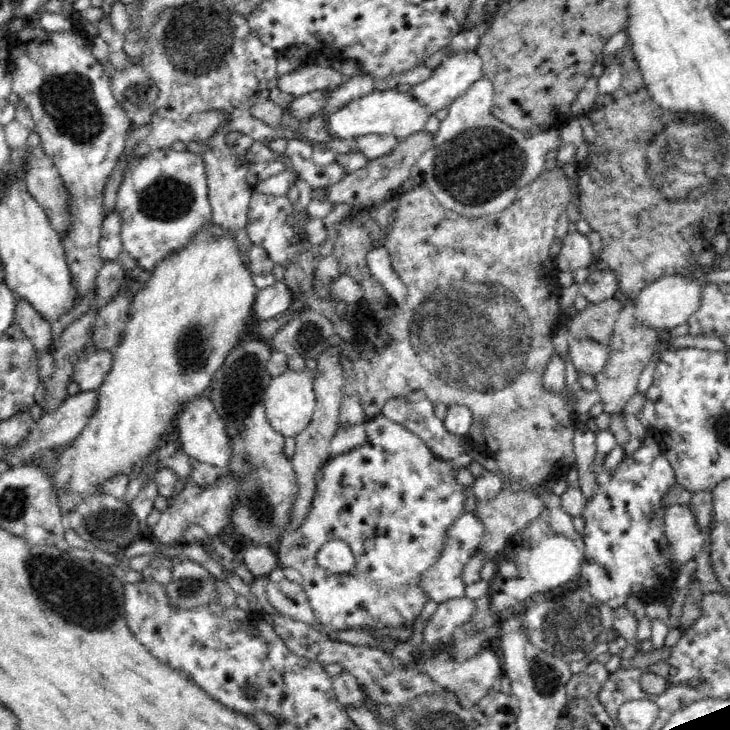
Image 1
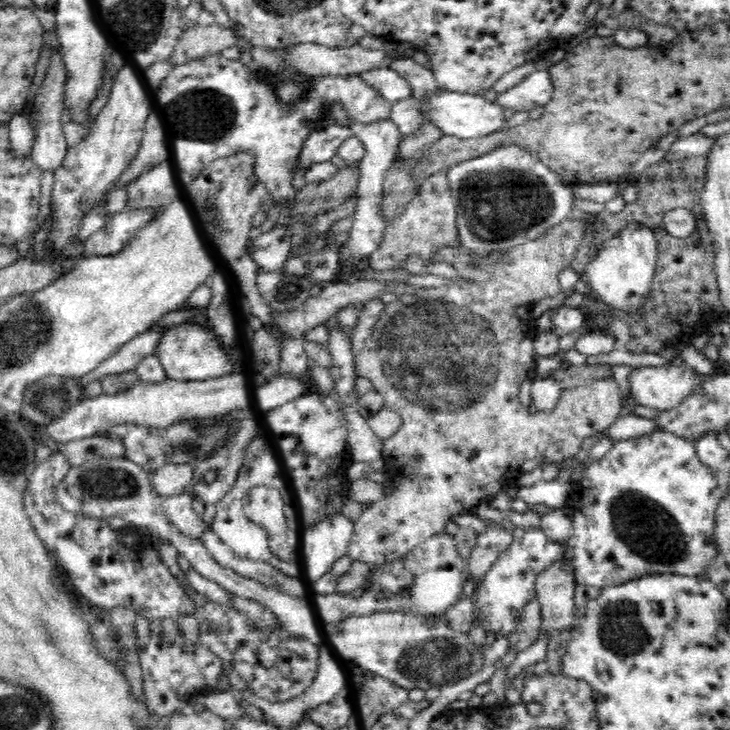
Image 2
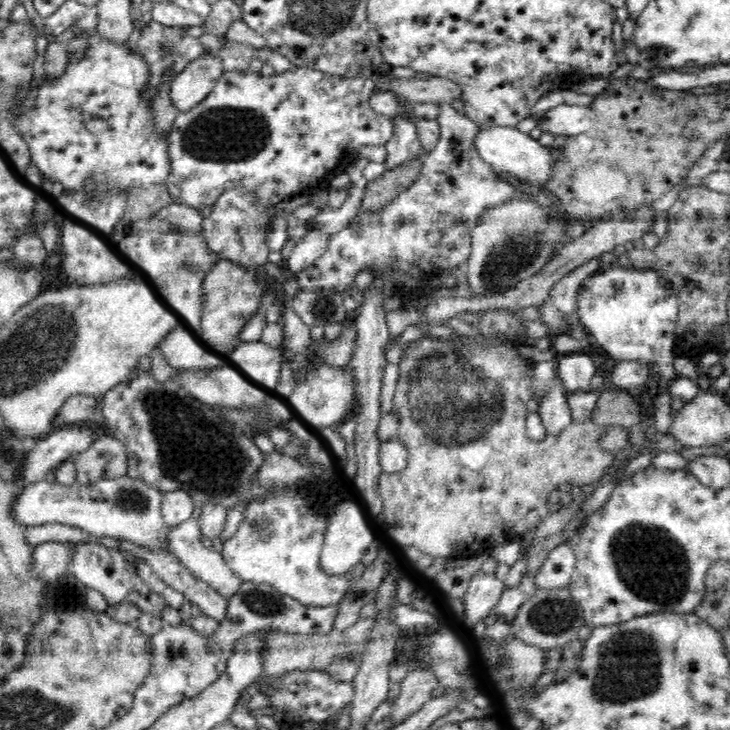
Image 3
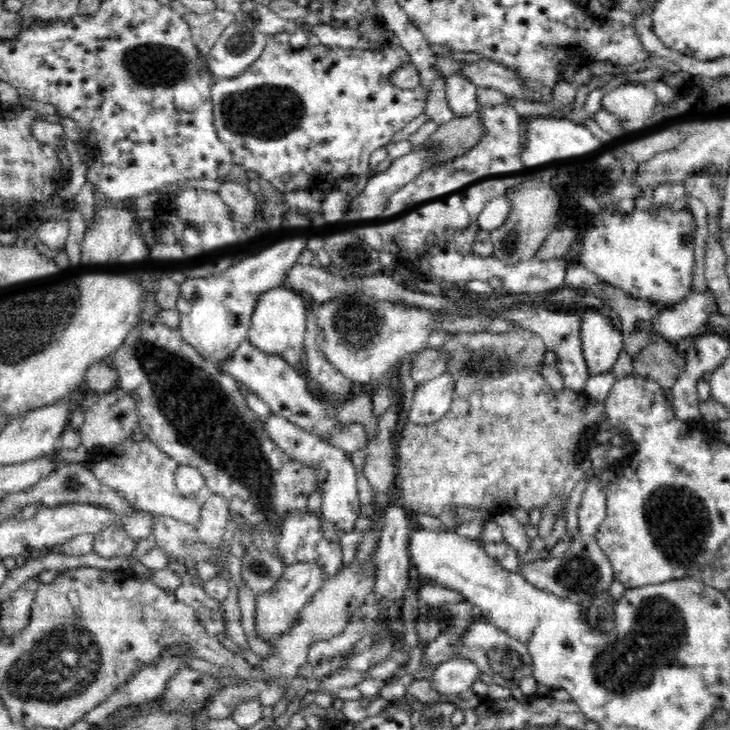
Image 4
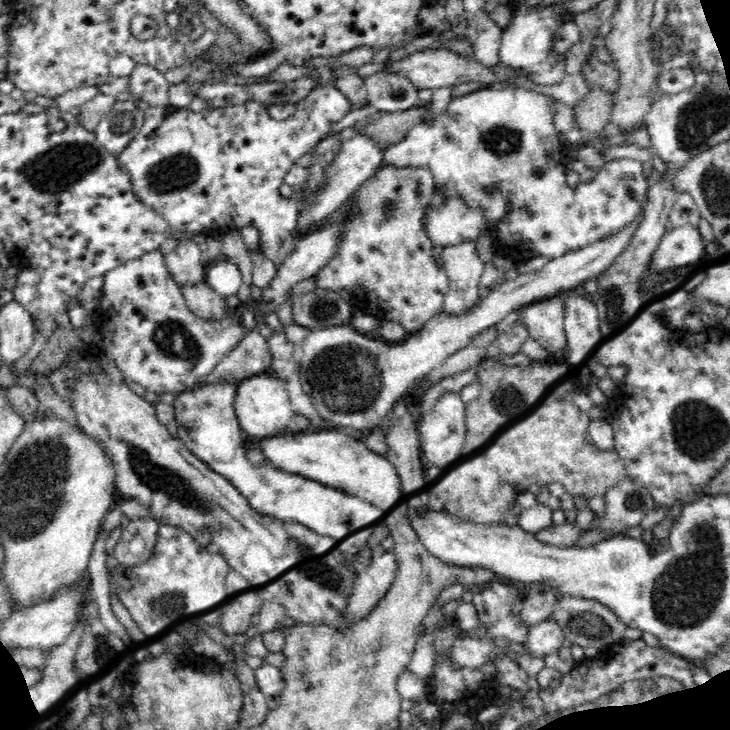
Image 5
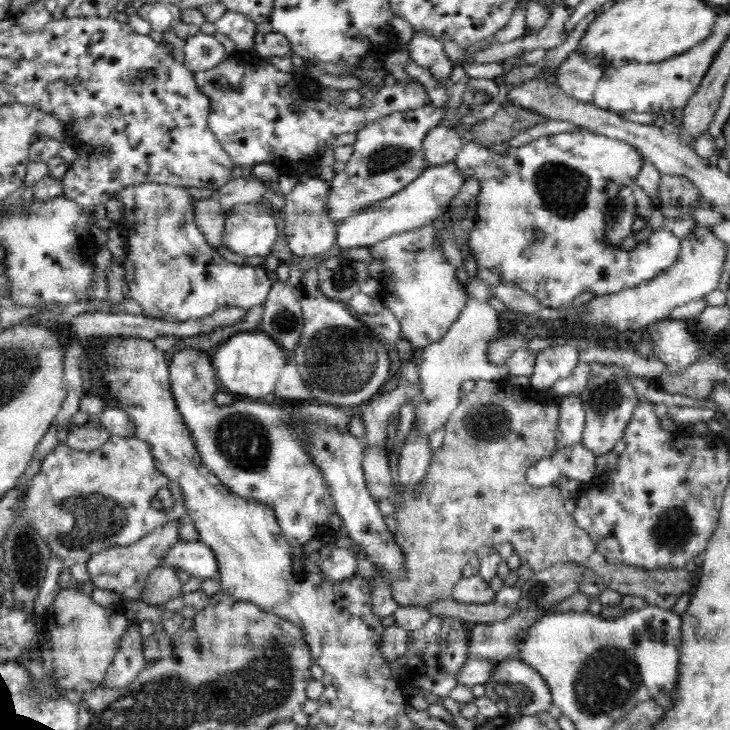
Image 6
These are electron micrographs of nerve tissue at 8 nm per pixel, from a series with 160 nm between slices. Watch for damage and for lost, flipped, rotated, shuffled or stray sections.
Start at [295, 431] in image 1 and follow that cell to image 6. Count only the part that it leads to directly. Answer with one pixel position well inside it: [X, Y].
[249, 364]

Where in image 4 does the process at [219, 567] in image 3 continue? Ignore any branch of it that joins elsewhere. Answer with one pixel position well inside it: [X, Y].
[142, 474]

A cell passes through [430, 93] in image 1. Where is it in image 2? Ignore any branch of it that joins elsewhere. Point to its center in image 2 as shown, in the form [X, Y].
[535, 91]

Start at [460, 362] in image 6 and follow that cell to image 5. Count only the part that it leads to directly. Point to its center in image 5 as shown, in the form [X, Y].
[464, 267]

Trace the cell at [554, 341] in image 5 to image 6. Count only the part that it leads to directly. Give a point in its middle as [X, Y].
[553, 363]

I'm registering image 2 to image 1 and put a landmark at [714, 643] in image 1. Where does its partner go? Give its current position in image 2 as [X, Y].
[554, 728]

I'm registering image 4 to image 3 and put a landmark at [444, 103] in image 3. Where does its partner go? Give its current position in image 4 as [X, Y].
[476, 84]

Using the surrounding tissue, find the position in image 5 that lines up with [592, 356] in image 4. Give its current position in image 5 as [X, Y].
[579, 337]

